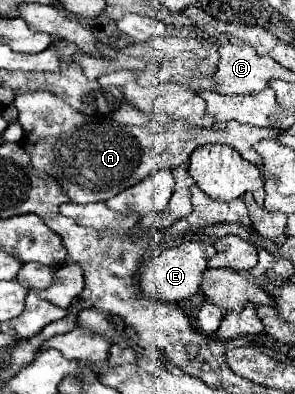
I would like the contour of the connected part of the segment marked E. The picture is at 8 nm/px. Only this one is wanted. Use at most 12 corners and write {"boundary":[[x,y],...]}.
{"boundary":[[207,240],[163,250],[141,276],[143,294],[171,304],[199,294]]}

